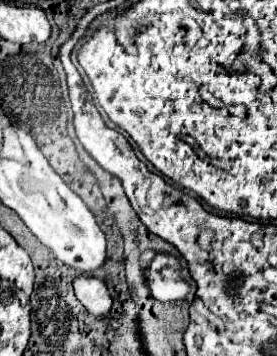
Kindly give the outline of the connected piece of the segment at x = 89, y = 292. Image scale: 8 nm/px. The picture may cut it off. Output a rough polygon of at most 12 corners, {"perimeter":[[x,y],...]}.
{"perimeter":[[81,274],[75,296],[97,318],[109,316],[113,300],[105,282]]}

